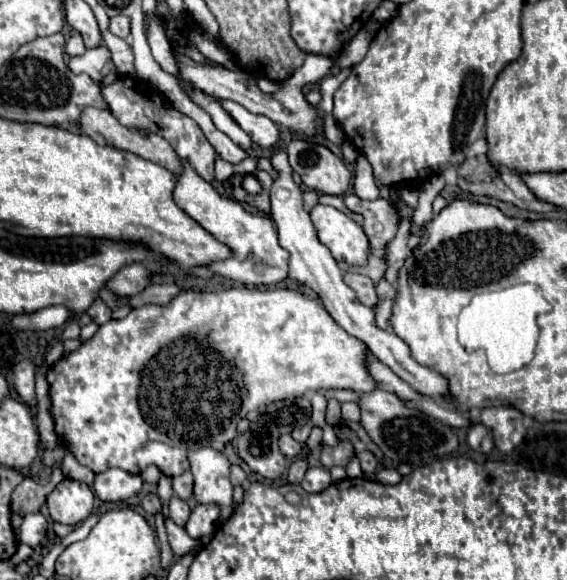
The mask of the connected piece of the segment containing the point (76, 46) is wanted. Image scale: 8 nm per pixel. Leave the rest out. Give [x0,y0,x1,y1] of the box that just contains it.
[66,33,86,57]

